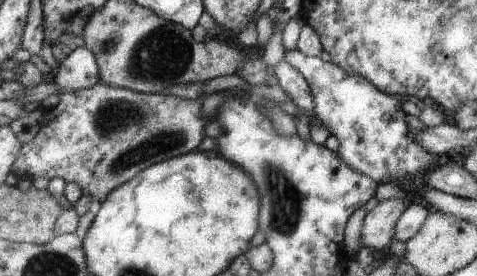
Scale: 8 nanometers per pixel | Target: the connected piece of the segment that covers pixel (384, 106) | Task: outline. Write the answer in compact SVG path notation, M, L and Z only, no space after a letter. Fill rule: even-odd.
M298 49L286 50L283 60L297 68L309 82L315 104L312 115L316 116L331 134L338 138L340 146L337 152L341 159L354 170L369 176L378 184L391 182L392 179L410 179L411 182L412 180L420 182L426 170L430 168L430 164L436 162L436 156L432 156L430 151L423 149L413 138L408 124L404 122L404 112L400 110L398 100L392 98L392 95L383 93L364 77L348 74L332 61L324 62L320 57L308 56Z

